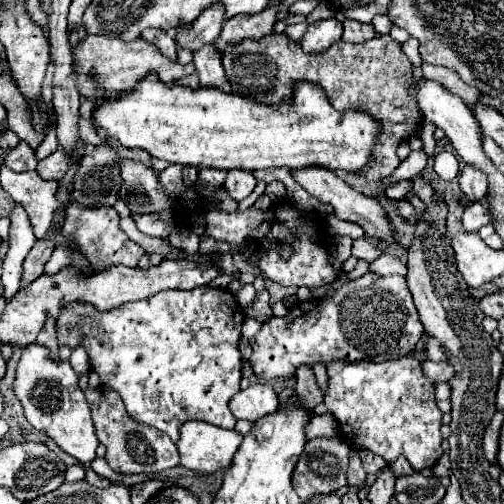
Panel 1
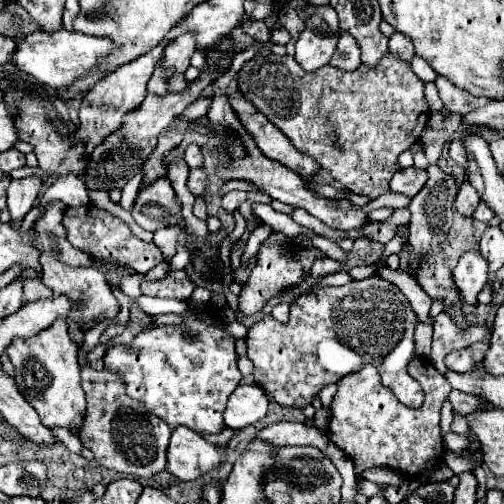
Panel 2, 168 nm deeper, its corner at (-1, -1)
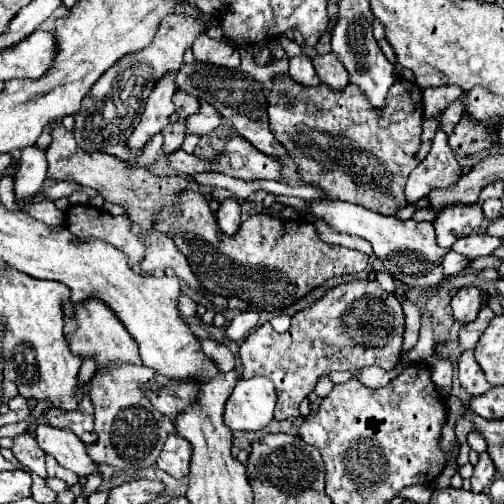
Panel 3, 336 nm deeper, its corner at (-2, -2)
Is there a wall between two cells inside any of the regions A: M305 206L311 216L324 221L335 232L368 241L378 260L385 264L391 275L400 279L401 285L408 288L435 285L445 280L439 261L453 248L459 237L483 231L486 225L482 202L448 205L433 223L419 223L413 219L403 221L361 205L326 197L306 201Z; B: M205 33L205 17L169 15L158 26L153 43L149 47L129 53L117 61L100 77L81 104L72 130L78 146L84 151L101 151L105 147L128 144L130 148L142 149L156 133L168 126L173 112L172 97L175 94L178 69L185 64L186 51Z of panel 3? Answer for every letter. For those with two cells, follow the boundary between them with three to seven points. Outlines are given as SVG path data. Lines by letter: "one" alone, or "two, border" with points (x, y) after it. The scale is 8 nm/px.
A: two, border (432, 223), (435, 240), (448, 251)
B: two, border (177, 70), (167, 71), (152, 86), (144, 101), (140, 118), (127, 137), (126, 143)

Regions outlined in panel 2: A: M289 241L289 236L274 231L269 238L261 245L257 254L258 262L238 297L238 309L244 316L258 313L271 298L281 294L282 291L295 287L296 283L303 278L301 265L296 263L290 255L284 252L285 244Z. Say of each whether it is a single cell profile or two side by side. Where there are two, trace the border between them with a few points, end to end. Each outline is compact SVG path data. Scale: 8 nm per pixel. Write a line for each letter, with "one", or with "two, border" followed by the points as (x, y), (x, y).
A: one

